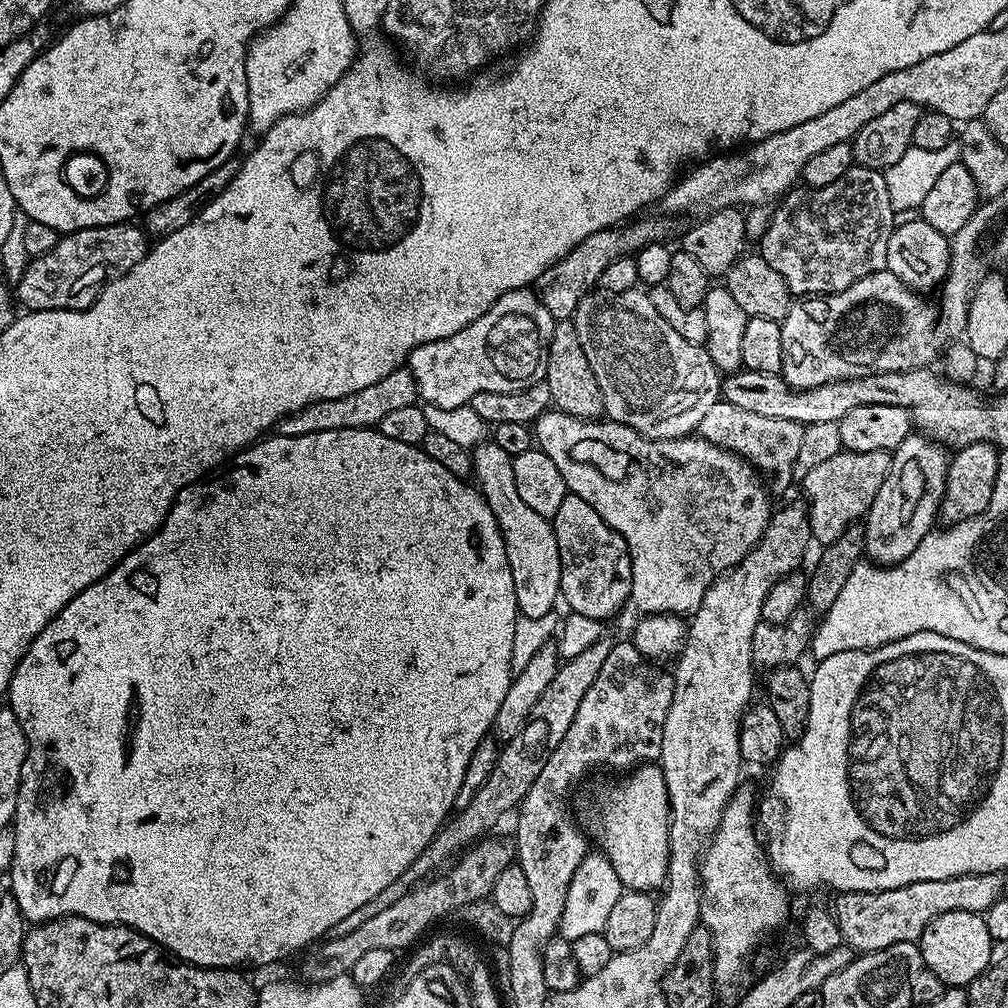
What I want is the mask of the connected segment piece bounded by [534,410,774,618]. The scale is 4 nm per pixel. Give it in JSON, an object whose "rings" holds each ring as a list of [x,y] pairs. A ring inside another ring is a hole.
{"rings":[[[559,410],[543,412],[537,418],[534,425],[534,440],[541,450],[550,458],[554,458],[554,466],[562,474],[571,495],[582,498],[582,502],[590,502],[594,510],[602,517],[613,530],[622,534],[622,538],[628,543],[628,552],[632,556],[632,595],[631,607],[636,607],[640,614],[666,615],[687,617],[702,606],[702,598],[706,598],[706,590],[715,580],[720,579],[725,572],[736,567],[746,558],[746,554],[760,541],[760,535],[766,530],[768,521],[772,518],[774,505],[768,501],[769,489],[759,472],[748,463],[747,460],[728,448],[720,448],[714,442],[704,440],[698,434],[681,436],[679,440],[651,440],[641,432],[628,428],[625,424],[614,424],[604,418],[595,420],[579,420],[577,416],[571,416]]]}

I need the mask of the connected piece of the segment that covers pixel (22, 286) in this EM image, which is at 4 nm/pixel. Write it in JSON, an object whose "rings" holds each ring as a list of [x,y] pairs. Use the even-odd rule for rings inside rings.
{"rings":[[[132,222],[83,228],[61,235],[54,250],[29,259],[20,280],[15,281],[15,299],[30,312],[89,308],[106,285],[122,278],[122,274],[130,274],[142,262],[149,247],[150,240],[143,227]]]}

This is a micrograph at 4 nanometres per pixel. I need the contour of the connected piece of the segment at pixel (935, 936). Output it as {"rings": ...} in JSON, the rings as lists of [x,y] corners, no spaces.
{"rings":[[[954,910],[950,914],[938,914],[938,918],[926,926],[918,943],[923,967],[934,970],[947,987],[964,988],[971,980],[978,978],[982,970],[986,970],[994,941],[990,938],[990,930],[986,930],[981,913]]]}

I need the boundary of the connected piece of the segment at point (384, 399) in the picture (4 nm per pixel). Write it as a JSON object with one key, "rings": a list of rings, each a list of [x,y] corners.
{"rings":[[[407,367],[390,373],[382,382],[374,382],[374,386],[366,386],[366,390],[358,390],[354,394],[346,394],[346,398],[326,398],[322,402],[314,402],[276,423],[275,431],[282,436],[301,436],[302,434],[318,434],[322,430],[350,430],[351,428],[371,428],[379,426],[382,418],[402,406],[417,403],[416,380]]]}

